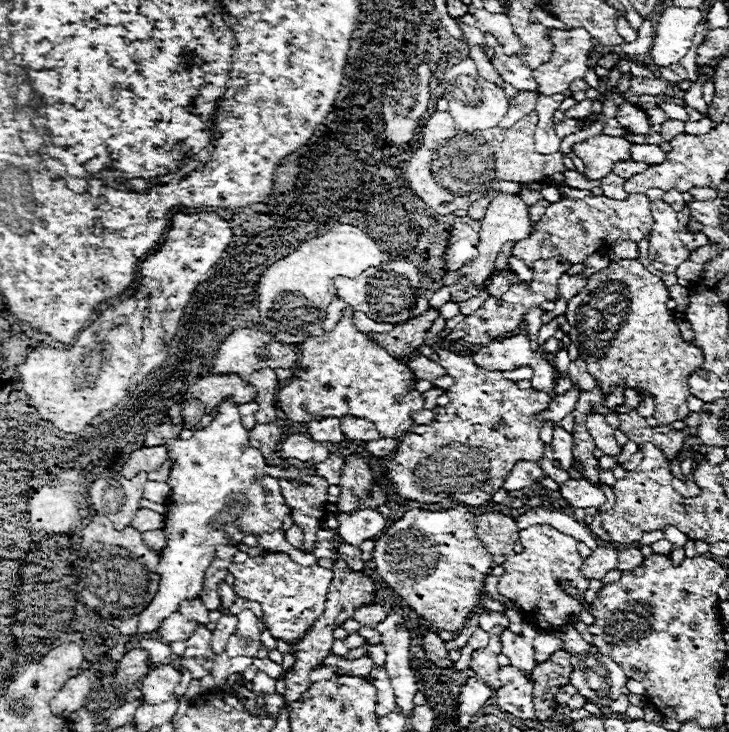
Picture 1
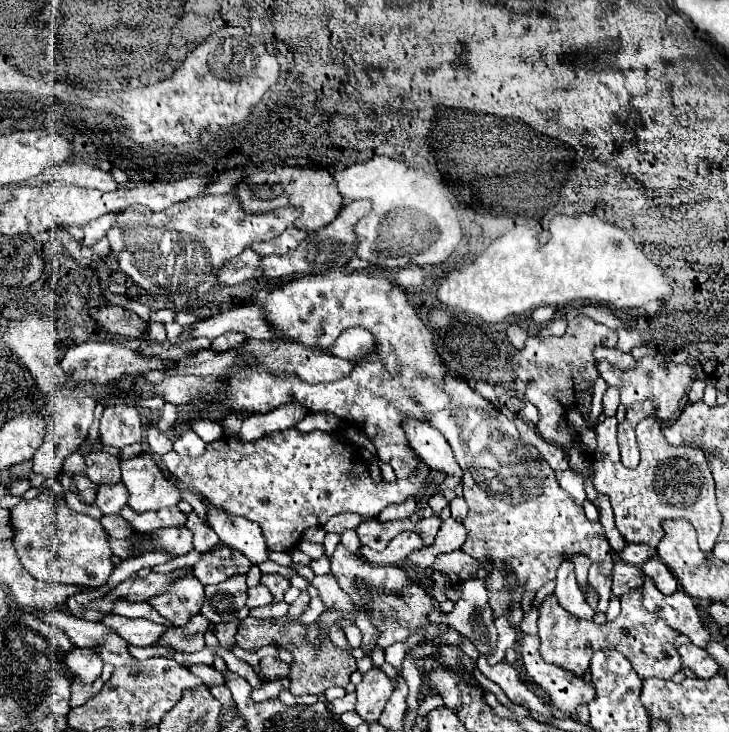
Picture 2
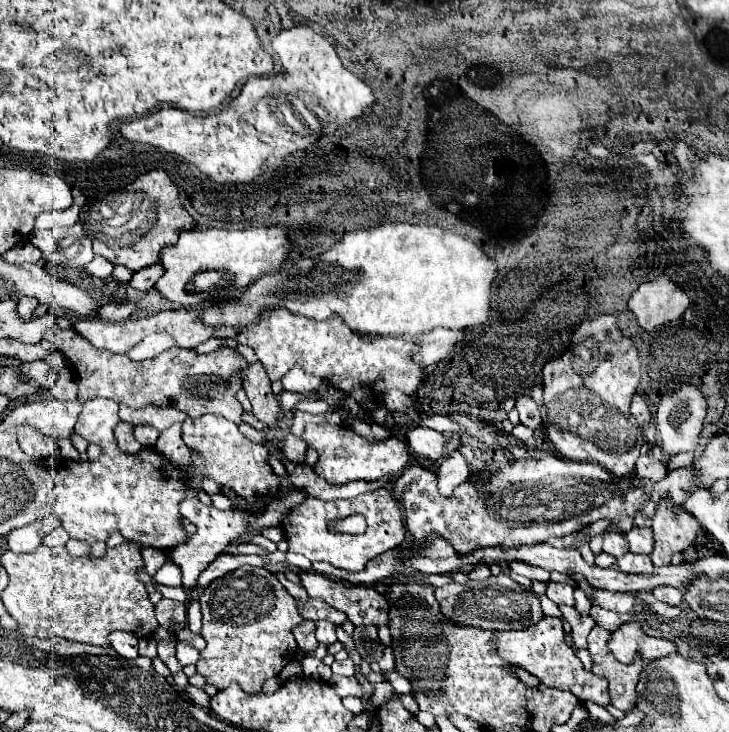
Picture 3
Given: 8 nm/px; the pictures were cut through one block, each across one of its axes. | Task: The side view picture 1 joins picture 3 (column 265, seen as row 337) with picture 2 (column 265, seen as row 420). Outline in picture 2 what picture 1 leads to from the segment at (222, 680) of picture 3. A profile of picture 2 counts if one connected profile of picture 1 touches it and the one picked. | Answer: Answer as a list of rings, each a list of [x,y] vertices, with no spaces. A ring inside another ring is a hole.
[[[264,658],[264,660],[260,660],[260,668],[262,668],[262,672],[264,672],[268,678],[276,678],[276,676],[286,678],[286,676],[288,676],[288,670],[290,670],[286,662],[276,660],[276,658]]]

